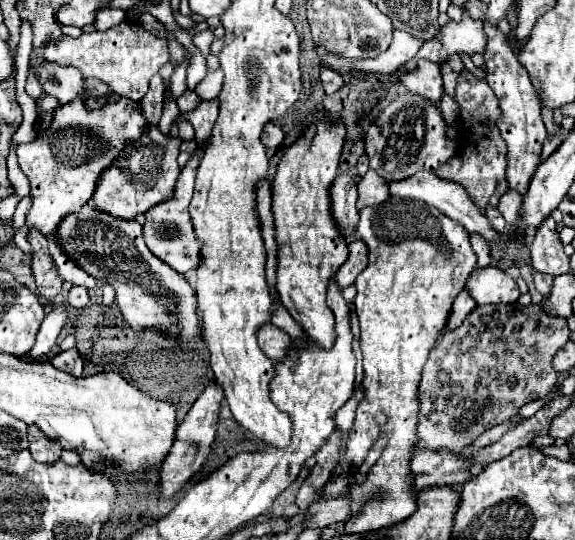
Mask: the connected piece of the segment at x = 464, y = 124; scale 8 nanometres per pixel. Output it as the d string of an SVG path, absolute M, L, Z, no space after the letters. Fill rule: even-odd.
M463 70L463 74L457 78L455 102L461 108L461 128L459 130L461 130L463 142L459 146L459 152L447 164L443 164L435 174L439 178L461 184L467 190L469 198L473 198L475 206L479 206L479 210L485 212L487 206L497 206L499 198L509 190L507 188L507 174L505 174L507 146L495 126L495 120L501 114L501 110L497 106L497 98L493 94L493 90L489 88L489 84L477 80L467 70Z

